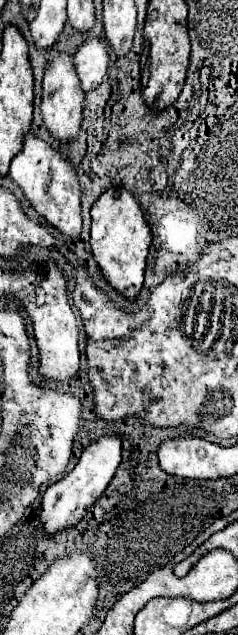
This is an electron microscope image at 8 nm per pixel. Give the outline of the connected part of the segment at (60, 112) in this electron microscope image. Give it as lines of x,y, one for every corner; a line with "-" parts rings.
57,52
51,60
47,60
47,66
45,66
43,102
41,102
41,114
43,114
45,126
57,140
69,142
69,140
77,138
79,126
81,126
83,100
85,100
85,92
81,90
81,80
79,80
75,64
73,64
73,54

